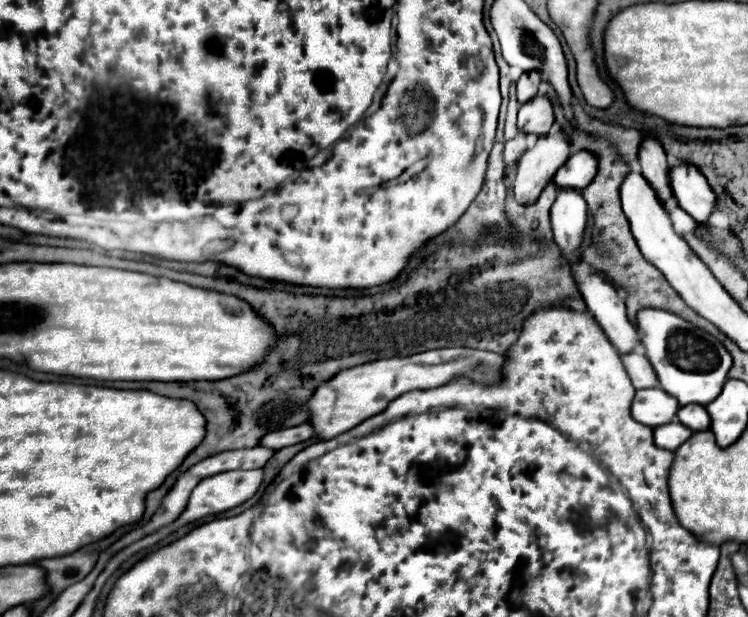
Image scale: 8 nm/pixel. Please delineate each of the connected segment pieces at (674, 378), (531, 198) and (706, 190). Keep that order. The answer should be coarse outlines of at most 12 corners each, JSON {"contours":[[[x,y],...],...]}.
{"contours":[[[660,309],[638,313],[660,387],[688,403],[720,395],[732,357]],[[554,125],[520,157],[516,201],[534,203],[568,161],[568,139]],[[684,161],[670,169],[678,205],[706,223],[716,195],[700,169]]]}

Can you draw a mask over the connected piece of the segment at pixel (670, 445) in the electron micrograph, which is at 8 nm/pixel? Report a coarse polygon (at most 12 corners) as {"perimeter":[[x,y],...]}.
{"perimeter":[[680,421],[654,429],[660,449],[676,451],[692,431]]}

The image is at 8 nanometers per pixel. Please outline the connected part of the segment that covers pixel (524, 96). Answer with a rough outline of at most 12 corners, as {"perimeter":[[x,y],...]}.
{"perimeter":[[524,73],[518,79],[518,103],[536,97],[542,73]]}

